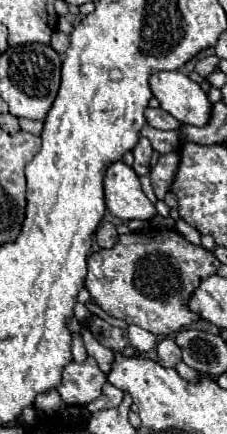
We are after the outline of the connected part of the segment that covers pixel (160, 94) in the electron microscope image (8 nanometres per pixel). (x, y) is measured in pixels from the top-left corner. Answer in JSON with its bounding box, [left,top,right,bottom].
[149,71,211,125]

